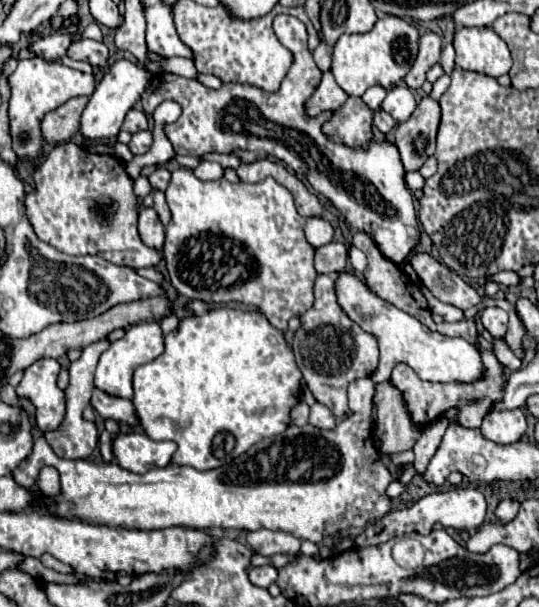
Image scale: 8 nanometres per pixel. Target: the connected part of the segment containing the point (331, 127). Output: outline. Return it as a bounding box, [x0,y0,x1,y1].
[322,99,374,149]

